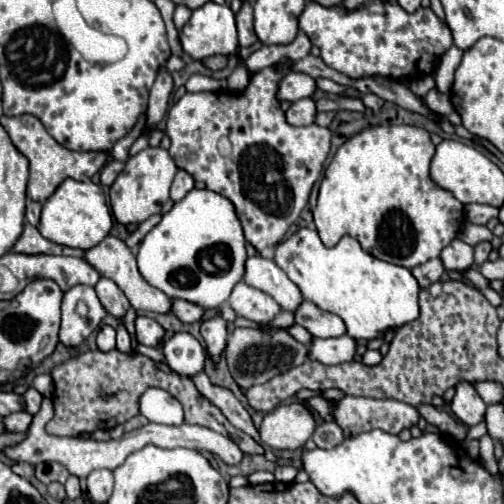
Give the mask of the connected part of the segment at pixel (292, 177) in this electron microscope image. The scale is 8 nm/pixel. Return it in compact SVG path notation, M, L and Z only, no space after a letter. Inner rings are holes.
M286 61L262 69L250 77L250 83L242 93L186 93L170 107L166 119L166 133L172 141L170 157L180 169L192 173L196 181L204 181L206 189L232 201L246 241L260 253L266 247L278 245L290 225L298 219L330 151L330 131L326 127L292 127L286 123L280 101L276 99L278 81L286 71Z

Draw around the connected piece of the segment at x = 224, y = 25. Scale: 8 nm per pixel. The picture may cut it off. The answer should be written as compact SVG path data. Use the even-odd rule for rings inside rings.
M214 1L192 11L190 21L182 29L182 49L196 61L212 55L232 55L238 47L236 21L228 5Z

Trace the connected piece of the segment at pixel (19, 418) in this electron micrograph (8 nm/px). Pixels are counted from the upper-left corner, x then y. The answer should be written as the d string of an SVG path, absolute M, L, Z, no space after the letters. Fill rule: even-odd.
M20 411L20 413L12 413L8 417L4 417L4 423L6 423L6 429L16 433L16 431L28 431L30 425L32 425L32 415L26 413L26 411Z

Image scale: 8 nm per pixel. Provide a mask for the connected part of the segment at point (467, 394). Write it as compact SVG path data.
M460 381L456 395L450 403L454 415L468 427L478 425L484 421L486 415L486 403L480 399L480 395L474 391L474 387L468 381Z

